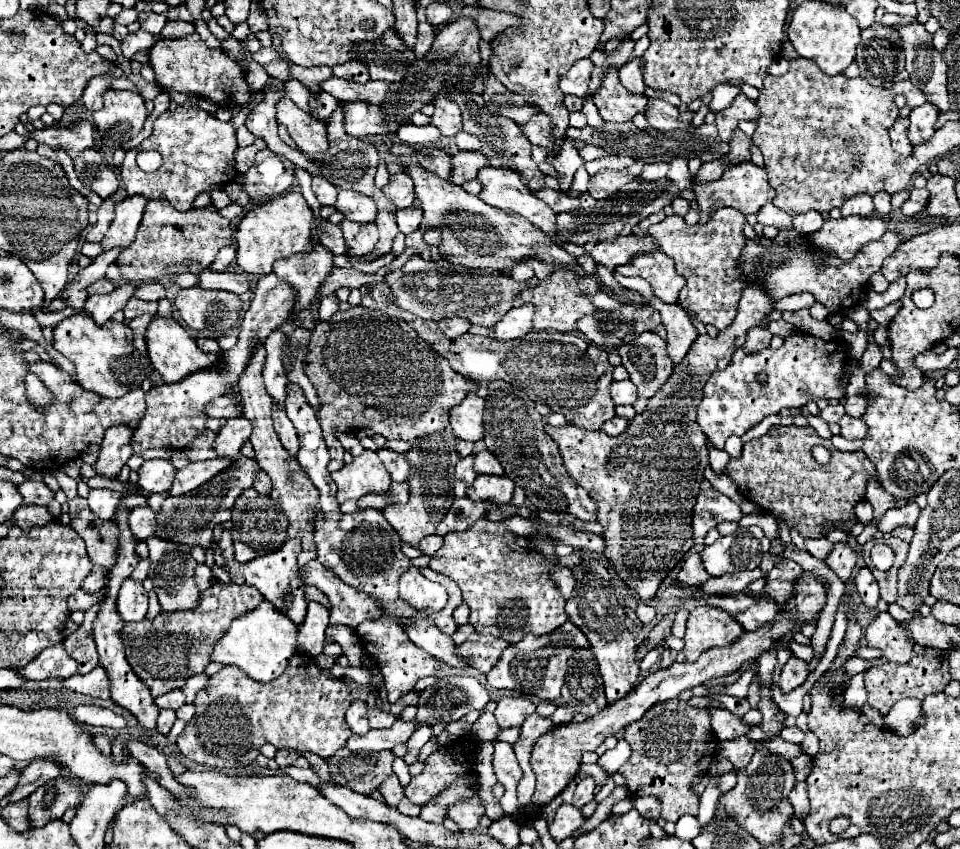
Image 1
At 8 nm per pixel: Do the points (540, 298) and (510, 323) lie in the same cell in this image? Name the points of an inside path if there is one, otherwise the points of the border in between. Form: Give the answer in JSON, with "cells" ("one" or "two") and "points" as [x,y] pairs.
{"cells":"two","points":[[526,304],[532,304],[535,307],[532,331]]}

